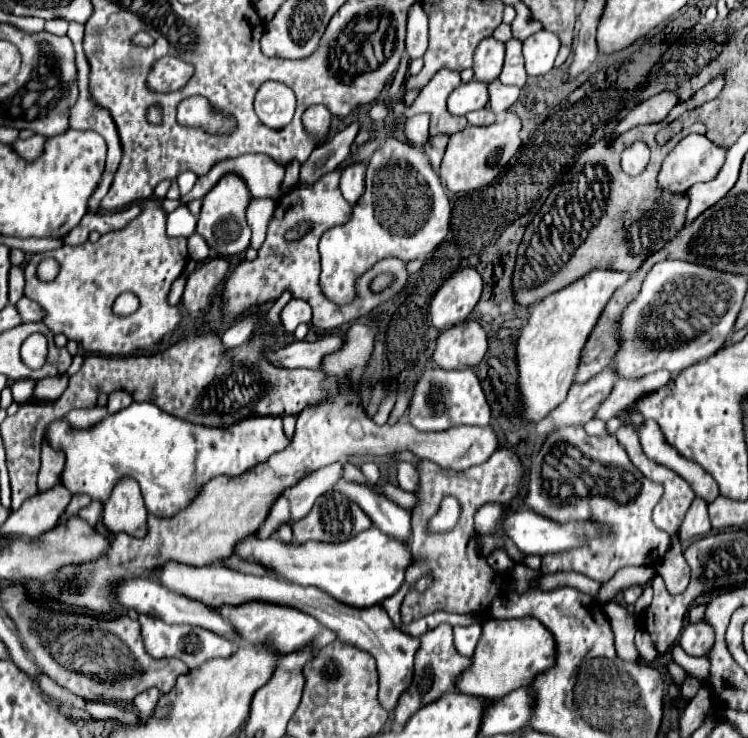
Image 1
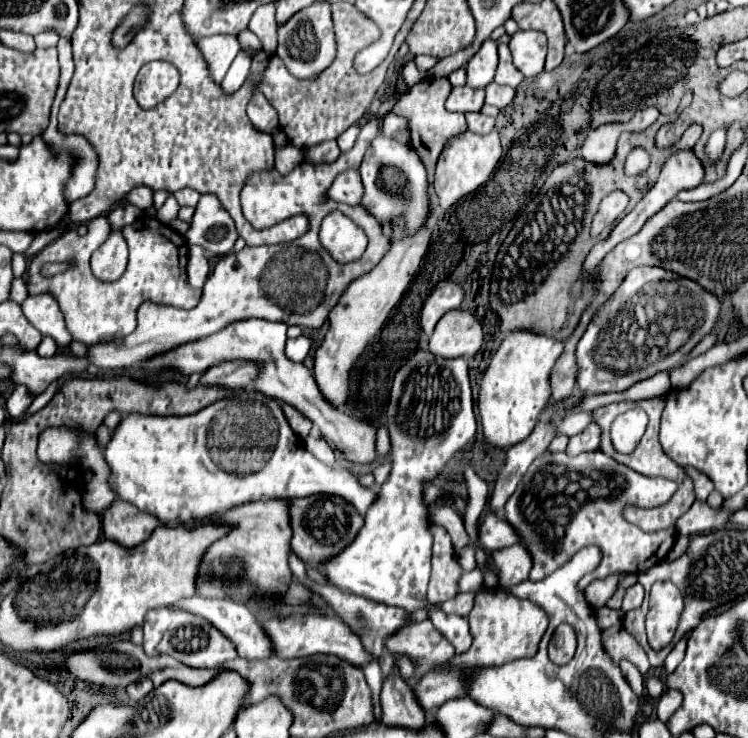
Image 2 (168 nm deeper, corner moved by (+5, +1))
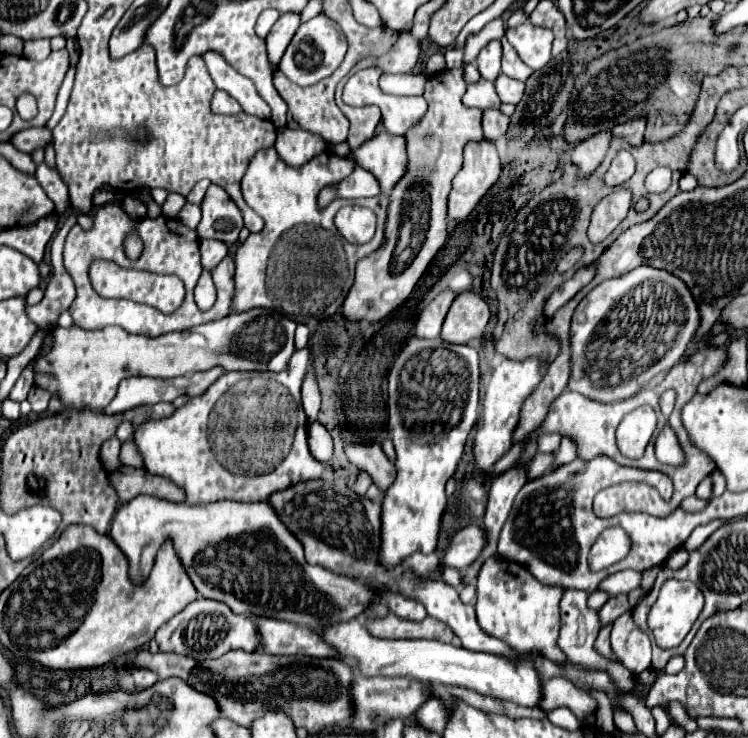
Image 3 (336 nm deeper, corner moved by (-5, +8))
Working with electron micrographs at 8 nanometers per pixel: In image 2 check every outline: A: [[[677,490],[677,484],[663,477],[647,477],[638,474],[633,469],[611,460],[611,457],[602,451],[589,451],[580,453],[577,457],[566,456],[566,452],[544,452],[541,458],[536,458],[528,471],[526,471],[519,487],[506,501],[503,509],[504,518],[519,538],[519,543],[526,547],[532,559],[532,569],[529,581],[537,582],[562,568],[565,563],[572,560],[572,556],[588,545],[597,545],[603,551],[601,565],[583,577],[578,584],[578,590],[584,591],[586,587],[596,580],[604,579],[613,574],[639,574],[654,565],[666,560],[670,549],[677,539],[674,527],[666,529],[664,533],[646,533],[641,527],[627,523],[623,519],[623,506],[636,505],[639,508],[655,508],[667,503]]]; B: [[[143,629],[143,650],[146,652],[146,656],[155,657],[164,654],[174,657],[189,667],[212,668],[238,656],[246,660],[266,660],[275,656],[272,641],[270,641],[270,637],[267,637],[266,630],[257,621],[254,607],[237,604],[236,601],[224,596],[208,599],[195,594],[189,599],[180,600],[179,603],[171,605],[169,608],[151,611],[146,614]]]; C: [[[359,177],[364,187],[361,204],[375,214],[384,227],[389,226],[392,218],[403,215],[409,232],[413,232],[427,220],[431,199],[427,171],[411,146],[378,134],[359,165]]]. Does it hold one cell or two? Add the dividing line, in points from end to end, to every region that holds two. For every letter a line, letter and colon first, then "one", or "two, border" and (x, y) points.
A: one
B: two, border (170, 607), (184, 609), (187, 612), (192, 612), (205, 618), (229, 639), (239, 655)
C: one

